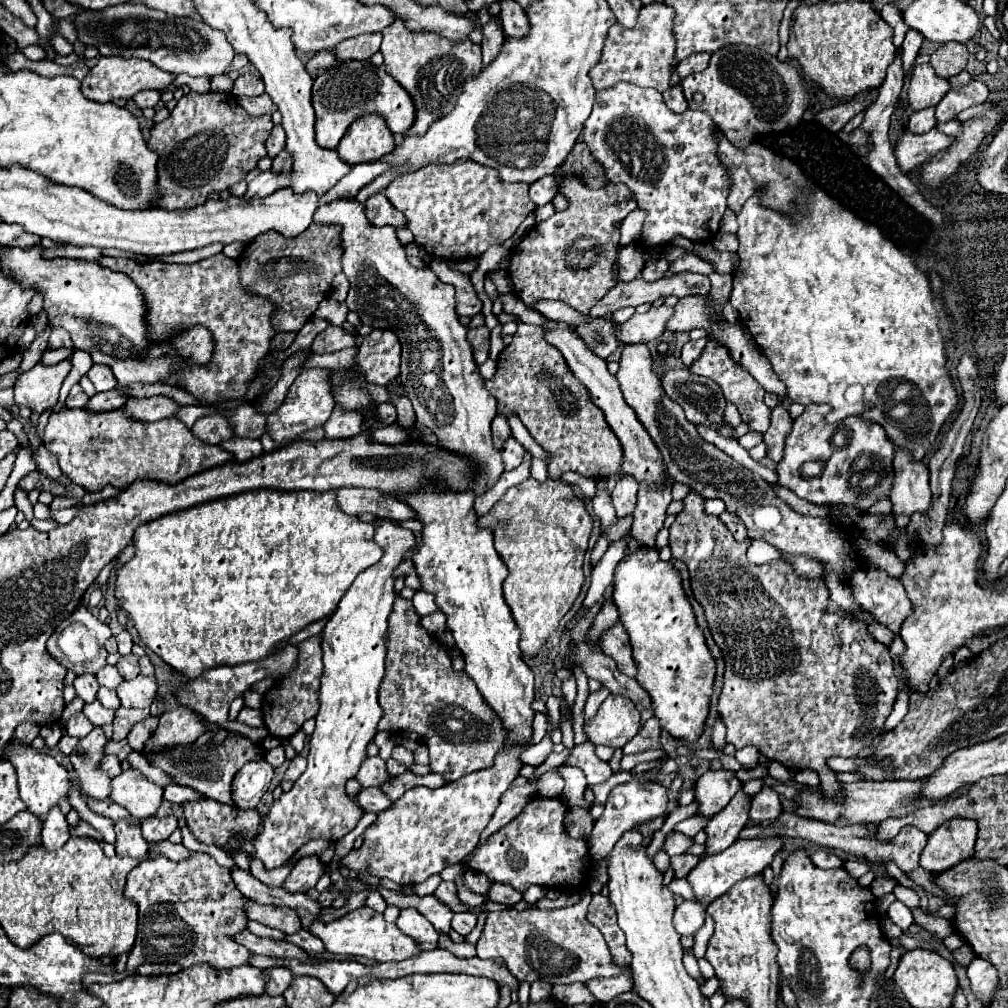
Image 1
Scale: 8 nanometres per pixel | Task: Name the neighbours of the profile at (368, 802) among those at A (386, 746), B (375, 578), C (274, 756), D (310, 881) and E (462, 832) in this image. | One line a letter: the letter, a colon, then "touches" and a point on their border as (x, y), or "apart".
A: apart
B: touches (359, 806)
C: apart
D: apart
E: touches (387, 808)

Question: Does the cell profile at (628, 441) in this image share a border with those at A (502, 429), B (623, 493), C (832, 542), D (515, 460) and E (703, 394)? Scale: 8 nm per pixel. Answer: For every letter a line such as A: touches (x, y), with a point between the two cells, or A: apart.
A: apart
B: touches (624, 475)
C: touches (643, 427)
D: apart
E: apart

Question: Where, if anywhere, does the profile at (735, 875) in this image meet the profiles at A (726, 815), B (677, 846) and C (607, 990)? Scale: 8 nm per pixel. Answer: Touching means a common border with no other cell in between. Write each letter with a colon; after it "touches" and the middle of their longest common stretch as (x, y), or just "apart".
A: touches (720, 852)
B: apart
C: apart

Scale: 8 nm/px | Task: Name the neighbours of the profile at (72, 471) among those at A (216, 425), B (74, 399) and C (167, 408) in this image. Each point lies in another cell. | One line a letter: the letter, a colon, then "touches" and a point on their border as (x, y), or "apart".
A: touches (201, 439)
B: touches (75, 408)
C: touches (142, 419)

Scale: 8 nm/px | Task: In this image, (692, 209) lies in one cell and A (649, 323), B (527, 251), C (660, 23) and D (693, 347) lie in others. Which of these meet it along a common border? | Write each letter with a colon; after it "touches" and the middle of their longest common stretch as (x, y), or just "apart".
A: apart
B: touches (629, 191)
C: touches (631, 83)
D: apart

